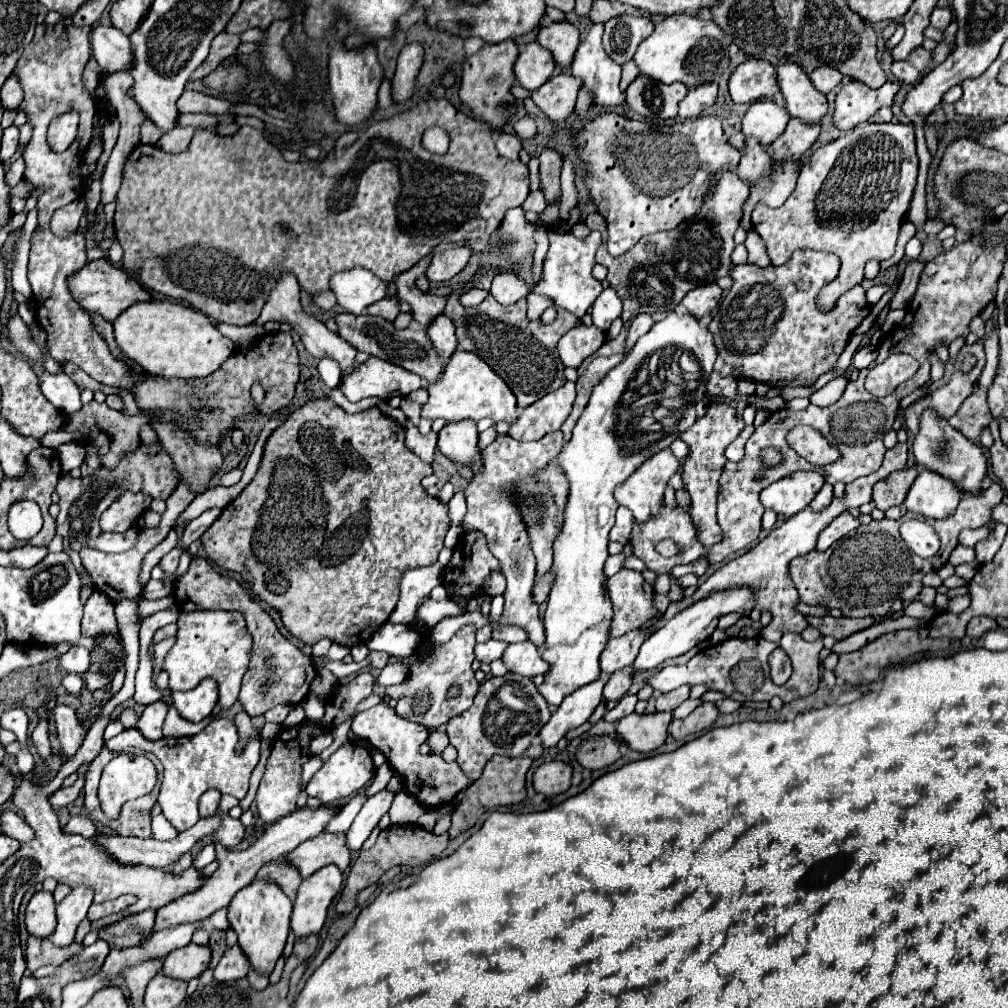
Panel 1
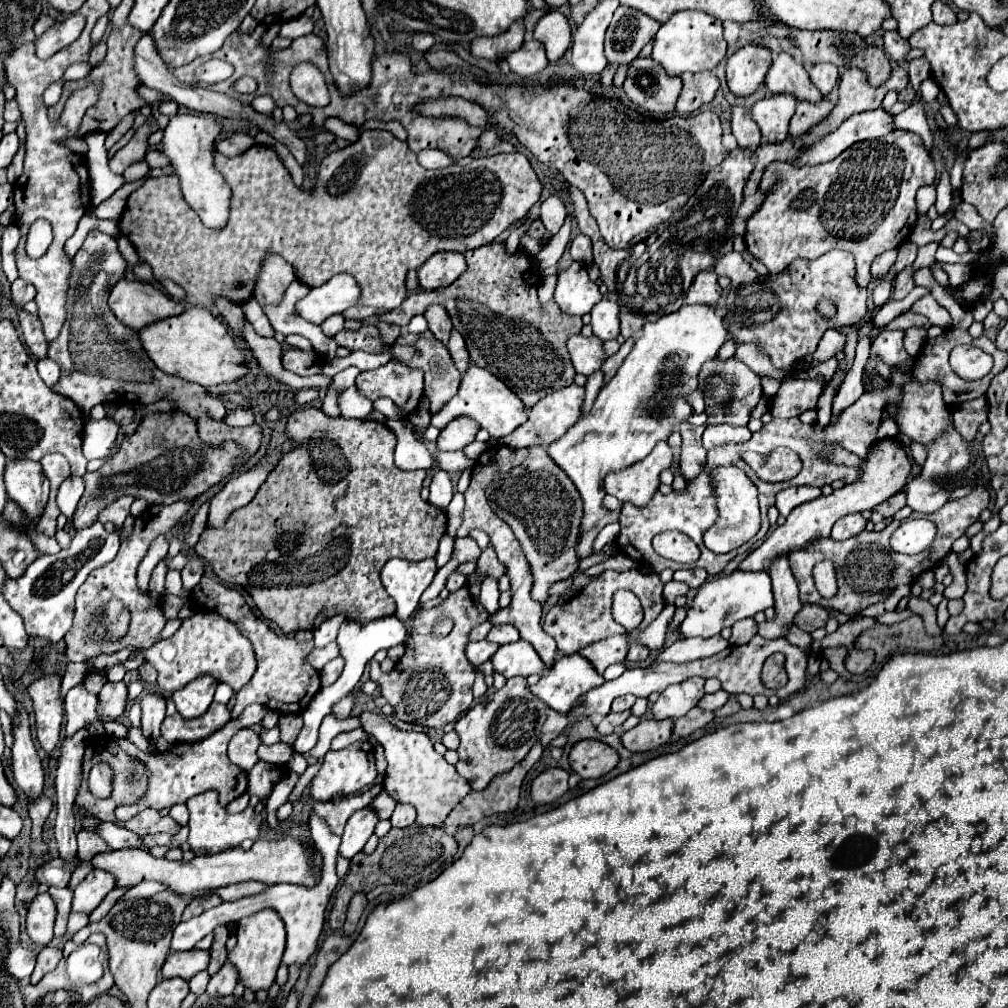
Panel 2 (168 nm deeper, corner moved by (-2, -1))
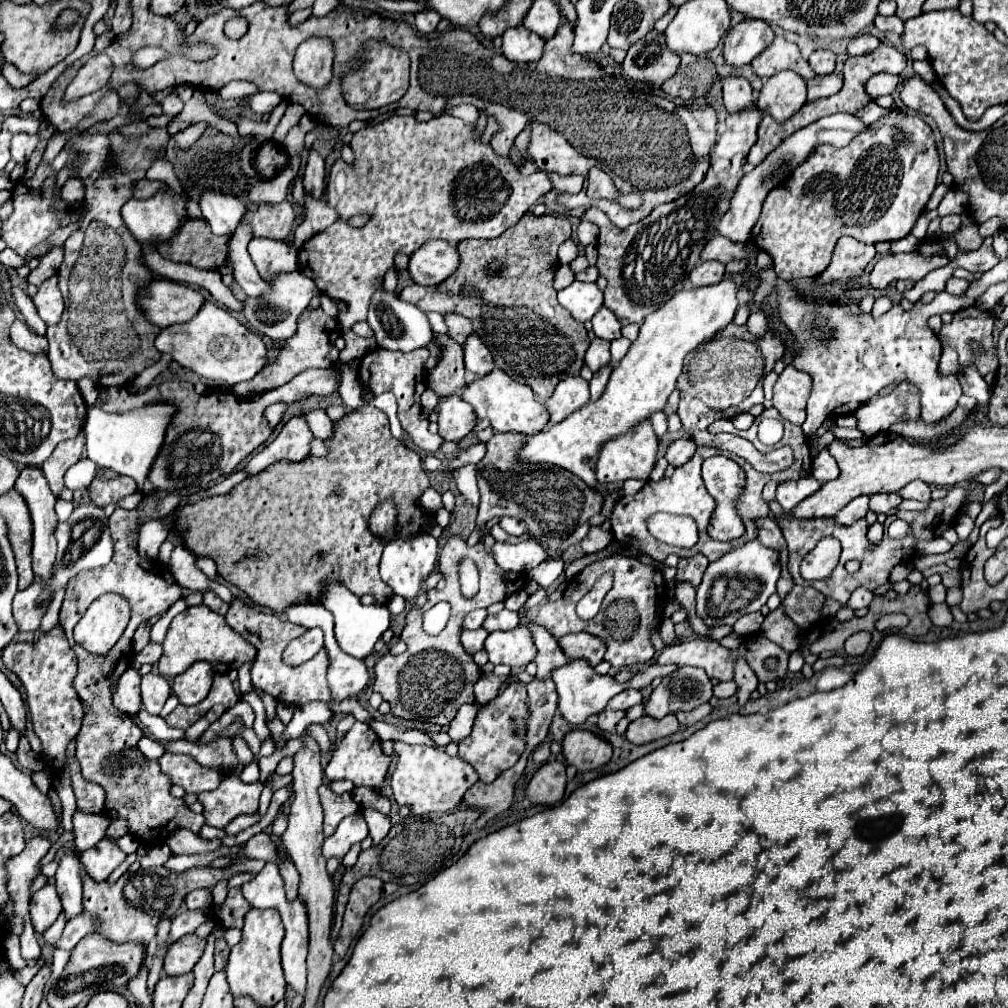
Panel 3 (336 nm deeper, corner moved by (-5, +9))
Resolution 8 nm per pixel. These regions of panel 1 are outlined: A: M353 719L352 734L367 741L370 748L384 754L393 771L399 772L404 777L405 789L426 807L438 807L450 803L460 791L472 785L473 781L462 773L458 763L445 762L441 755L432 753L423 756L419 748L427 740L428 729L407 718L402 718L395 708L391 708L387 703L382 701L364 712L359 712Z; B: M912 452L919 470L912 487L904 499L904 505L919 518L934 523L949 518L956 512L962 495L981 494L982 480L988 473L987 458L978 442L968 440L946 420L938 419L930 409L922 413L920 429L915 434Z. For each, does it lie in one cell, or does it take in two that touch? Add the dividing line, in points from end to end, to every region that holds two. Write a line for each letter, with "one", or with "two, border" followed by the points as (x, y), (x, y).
A: one
B: two, border (920, 470), (925, 469), (945, 477), (961, 495)

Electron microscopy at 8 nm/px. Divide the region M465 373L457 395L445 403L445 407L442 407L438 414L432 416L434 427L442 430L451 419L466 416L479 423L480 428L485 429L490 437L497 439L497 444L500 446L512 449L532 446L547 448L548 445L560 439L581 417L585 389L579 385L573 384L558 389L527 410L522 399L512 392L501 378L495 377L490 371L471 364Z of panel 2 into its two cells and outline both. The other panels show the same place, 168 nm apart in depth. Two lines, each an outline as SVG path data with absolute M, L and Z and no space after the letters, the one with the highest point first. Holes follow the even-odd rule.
M471 364L465 373L457 395L445 403L445 407L442 407L438 414L432 416L434 427L442 430L451 419L466 416L479 423L480 428L485 429L490 437L500 440L526 423L528 410L525 403L503 383L501 378L475 364Z
M573 384L569 387L563 387L546 395L536 405L528 410L528 419L521 427L517 427L510 435L502 437L497 444L500 446L510 447L512 449L522 449L532 446L548 445L560 439L568 429L581 417L582 405L584 403L585 389L579 385Z

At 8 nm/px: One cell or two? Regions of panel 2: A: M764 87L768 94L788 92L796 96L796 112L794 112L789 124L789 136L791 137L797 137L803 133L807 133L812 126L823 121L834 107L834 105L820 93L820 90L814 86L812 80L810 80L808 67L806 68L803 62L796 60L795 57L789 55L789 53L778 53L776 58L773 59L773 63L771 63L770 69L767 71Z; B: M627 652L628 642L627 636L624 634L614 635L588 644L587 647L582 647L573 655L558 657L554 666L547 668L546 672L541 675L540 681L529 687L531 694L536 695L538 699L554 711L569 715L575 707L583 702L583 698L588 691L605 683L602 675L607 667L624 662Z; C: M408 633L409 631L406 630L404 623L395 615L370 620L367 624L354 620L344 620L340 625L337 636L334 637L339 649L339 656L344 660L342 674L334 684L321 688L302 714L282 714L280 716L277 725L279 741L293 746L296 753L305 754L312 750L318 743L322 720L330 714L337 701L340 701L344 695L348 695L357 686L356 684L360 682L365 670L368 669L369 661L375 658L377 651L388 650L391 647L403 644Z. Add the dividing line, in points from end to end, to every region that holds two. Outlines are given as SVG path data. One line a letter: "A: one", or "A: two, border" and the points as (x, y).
A: two, border (823, 96), (814, 102), (804, 99), (797, 100)
B: two, border (576, 654), (584, 657), (601, 675)
C: two, border (301, 714), (301, 729), (293, 745)

